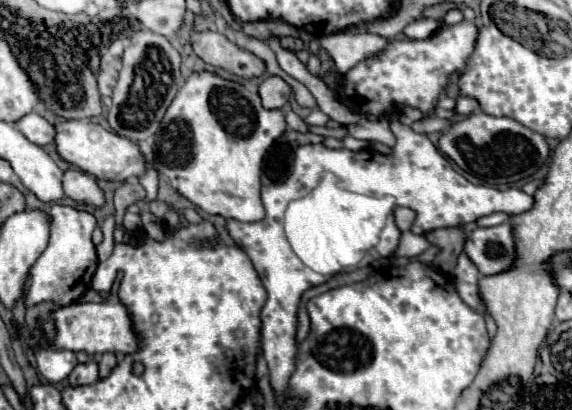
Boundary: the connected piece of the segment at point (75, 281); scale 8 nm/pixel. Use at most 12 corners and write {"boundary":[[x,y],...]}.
{"boundary":[[52,204],[26,308],[74,304],[98,266],[94,214]]}

